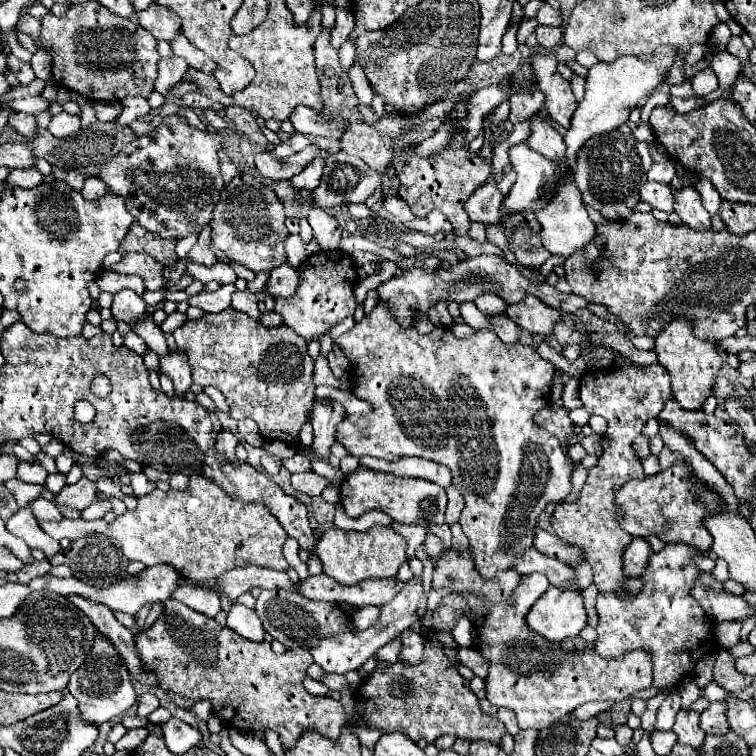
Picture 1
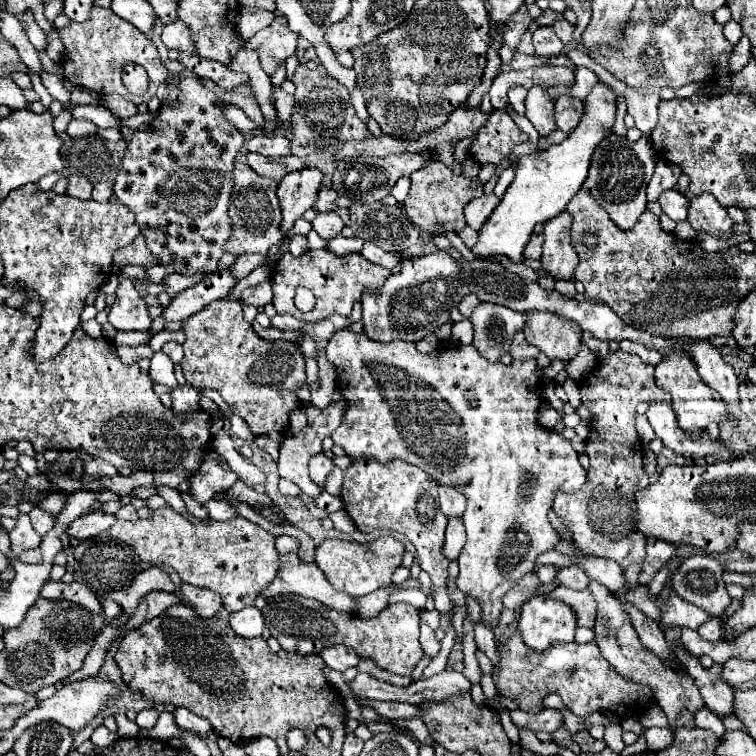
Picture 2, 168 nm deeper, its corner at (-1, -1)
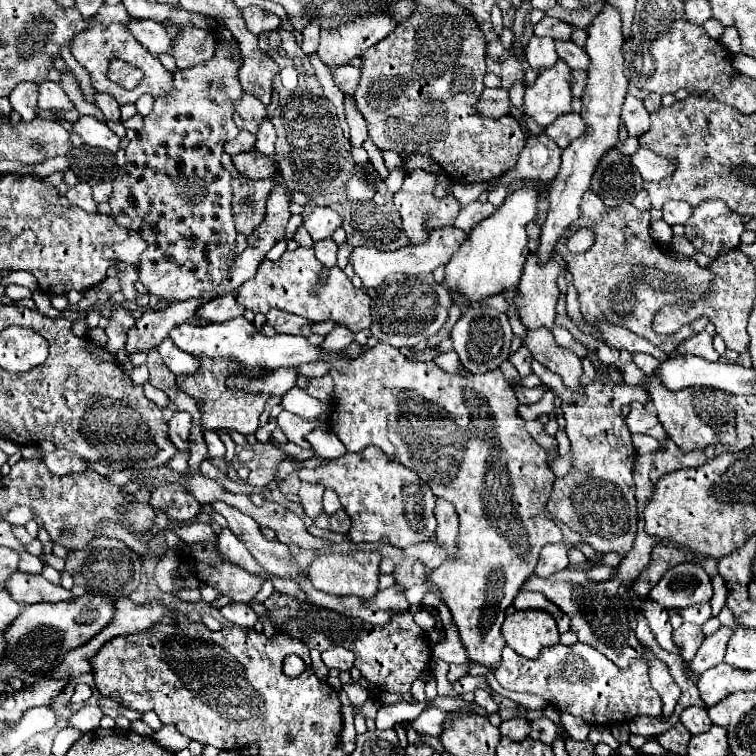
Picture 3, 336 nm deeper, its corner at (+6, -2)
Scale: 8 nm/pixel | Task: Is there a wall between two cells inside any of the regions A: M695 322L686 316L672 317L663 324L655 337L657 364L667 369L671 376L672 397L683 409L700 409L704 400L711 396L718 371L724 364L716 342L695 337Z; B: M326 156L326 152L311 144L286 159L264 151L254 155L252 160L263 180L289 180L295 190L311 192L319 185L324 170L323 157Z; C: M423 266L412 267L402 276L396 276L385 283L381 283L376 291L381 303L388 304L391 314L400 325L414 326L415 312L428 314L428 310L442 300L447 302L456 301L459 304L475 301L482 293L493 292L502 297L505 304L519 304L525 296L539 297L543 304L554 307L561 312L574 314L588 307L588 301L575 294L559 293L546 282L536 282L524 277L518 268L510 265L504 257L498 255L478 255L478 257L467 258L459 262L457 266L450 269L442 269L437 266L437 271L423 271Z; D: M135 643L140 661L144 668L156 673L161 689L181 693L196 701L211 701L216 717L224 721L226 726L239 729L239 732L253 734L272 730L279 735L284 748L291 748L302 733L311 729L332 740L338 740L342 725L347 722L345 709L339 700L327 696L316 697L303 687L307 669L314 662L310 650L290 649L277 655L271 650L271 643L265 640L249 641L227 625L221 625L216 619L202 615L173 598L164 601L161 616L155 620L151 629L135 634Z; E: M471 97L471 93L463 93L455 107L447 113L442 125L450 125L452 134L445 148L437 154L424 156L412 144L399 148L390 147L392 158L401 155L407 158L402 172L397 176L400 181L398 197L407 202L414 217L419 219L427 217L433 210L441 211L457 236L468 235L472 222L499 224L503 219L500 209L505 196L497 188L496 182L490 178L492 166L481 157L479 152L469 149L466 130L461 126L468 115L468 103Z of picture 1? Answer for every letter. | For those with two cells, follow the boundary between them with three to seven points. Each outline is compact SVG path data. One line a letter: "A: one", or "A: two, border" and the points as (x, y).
A: one
B: two, border (322, 157), (313, 158), (290, 180)
C: one
D: one
E: two, border (490, 179), (482, 184), (463, 205), (466, 215), (471, 222)

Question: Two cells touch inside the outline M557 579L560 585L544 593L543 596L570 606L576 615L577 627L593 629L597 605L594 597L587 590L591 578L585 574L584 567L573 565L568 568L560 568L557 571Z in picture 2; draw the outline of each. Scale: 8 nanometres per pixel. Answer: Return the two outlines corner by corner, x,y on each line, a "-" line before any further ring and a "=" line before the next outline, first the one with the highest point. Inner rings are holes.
582,565
560,568
559,571
557,571
557,579
560,585
566,586
568,589
579,591
587,589
591,581
588,574
585,574
=
558,585
554,590
550,590
550,592
546,592
546,594
544,593
543,596
564,602
566,605
570,606
576,615
577,627
593,629
597,605
594,601
594,597
587,589
579,591

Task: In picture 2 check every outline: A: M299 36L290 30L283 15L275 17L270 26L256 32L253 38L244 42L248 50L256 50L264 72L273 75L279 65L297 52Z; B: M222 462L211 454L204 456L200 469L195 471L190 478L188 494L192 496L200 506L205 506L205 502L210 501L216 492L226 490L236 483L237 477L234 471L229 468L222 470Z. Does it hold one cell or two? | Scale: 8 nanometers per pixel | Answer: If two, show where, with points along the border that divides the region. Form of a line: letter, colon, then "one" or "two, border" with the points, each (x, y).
A: one
B: one

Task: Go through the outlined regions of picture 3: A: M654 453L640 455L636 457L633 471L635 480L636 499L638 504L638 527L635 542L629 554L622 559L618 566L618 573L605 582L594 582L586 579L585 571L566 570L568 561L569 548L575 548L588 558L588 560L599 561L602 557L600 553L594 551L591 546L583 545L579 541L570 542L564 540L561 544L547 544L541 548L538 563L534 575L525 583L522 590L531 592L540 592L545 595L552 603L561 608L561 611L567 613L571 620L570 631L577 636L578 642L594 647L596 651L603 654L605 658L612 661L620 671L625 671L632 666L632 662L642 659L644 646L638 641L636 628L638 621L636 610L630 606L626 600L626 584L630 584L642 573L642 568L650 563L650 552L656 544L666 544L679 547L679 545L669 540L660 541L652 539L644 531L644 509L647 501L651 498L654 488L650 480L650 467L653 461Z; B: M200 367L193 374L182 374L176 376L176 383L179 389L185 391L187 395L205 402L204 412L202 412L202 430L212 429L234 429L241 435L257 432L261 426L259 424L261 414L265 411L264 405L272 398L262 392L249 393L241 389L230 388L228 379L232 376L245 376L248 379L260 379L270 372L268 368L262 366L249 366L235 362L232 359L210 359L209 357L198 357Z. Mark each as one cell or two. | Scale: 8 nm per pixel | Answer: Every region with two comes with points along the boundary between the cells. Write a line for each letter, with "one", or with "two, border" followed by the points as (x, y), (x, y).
A: two, border (565, 570), (553, 572), (546, 577), (534, 575)
B: one

